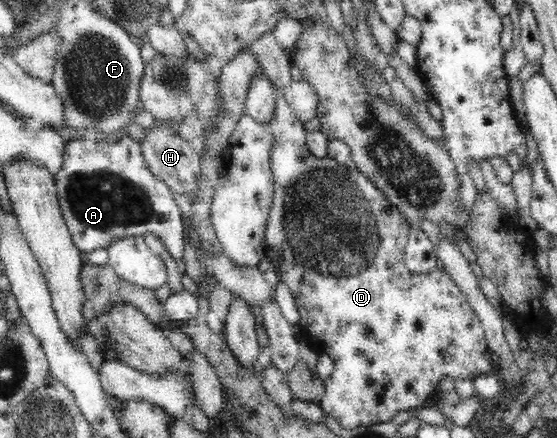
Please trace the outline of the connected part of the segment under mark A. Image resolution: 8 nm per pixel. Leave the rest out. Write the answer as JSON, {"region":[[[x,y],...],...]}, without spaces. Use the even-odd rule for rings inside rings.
{"region":[[[123,137],[118,140],[118,143],[113,144],[108,143],[107,141],[93,142],[93,140],[82,139],[75,139],[71,140],[71,142],[67,142],[65,144],[65,152],[63,152],[63,168],[54,174],[54,179],[56,182],[56,194],[58,195],[58,201],[60,202],[60,209],[62,210],[65,223],[68,226],[72,241],[80,251],[89,254],[97,248],[108,248],[109,245],[114,244],[121,238],[139,238],[144,237],[145,234],[153,234],[163,241],[162,243],[166,246],[168,252],[172,254],[172,257],[175,258],[175,260],[183,260],[183,239],[185,238],[185,234],[182,212],[175,203],[175,196],[171,192],[171,189],[165,182],[159,180],[148,168],[143,153],[141,153],[139,142],[135,141],[133,138]]]}

